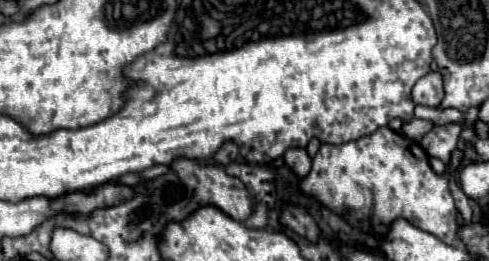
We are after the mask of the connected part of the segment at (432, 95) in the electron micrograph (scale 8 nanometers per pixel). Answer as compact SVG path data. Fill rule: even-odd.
M429 72L413 86L413 102L419 106L439 106L445 96L439 72Z

